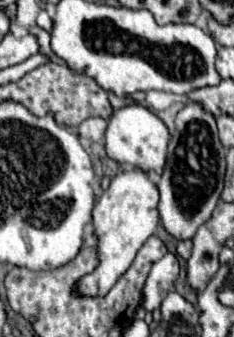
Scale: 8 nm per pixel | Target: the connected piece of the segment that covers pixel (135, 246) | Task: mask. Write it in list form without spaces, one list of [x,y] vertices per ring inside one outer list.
[[[138,169],[122,171],[112,181],[104,195],[92,209],[92,227],[98,239],[96,253],[98,265],[92,273],[80,277],[74,285],[76,295],[80,297],[96,297],[106,295],[114,283],[126,273],[132,265],[138,249],[146,243],[148,237],[154,235],[158,227],[158,189],[150,181],[150,177]]]

